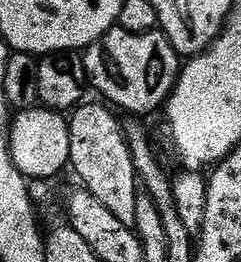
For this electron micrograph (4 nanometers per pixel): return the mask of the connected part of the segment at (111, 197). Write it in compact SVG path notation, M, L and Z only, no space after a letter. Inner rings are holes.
M84 103L71 114L70 169L80 176L79 184L88 190L98 203L103 203L121 223L135 226L138 219L138 199L142 195L142 182L136 175L134 159L128 146L125 126L115 117L107 104L88 105Z

